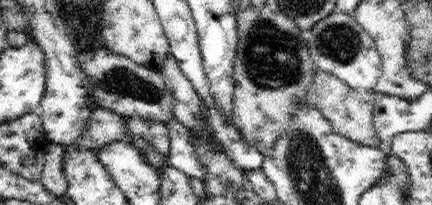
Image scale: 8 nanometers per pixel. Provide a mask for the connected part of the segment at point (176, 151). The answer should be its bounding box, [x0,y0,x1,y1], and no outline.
[166,117,207,181]

